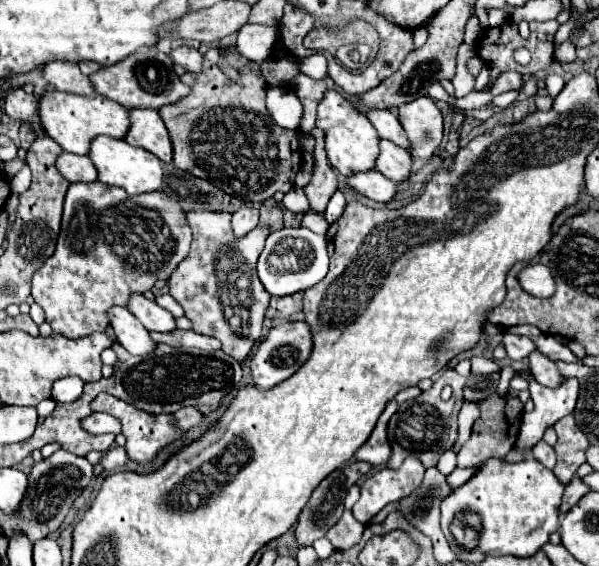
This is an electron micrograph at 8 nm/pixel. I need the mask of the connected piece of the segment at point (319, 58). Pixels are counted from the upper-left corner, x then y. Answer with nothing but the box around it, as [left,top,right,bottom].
[299,53,327,81]

